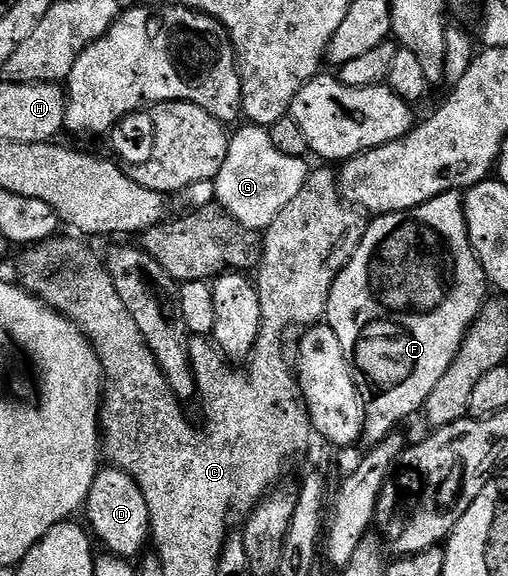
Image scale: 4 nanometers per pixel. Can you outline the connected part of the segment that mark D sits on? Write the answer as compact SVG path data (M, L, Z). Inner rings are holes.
M106 465L99 470L86 498L85 515L87 519L85 522L93 538L99 544L102 542L106 546L103 548L109 554L116 555L120 559L137 560L151 542L148 501L144 501L144 493L140 493L140 485L136 485L132 476L120 467Z

